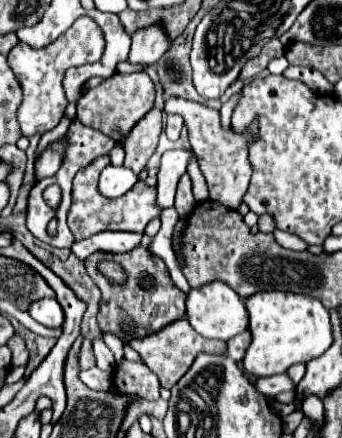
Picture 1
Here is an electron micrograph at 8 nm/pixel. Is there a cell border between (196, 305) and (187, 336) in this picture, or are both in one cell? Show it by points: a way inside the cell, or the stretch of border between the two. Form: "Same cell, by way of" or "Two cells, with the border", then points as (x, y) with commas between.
Two cells, with the border (185, 317), (199, 335), (207, 337), (207, 339), (227, 342)

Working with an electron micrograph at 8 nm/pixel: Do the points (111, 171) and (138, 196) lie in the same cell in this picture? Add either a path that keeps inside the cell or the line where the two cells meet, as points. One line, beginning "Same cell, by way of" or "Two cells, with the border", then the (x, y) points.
Two cells, with the border (111, 164), (101, 171), (98, 180), (99, 191), (105, 197), (109, 199), (121, 197), (121, 195), (130, 191), (135, 186), (135, 183), (140, 181)

